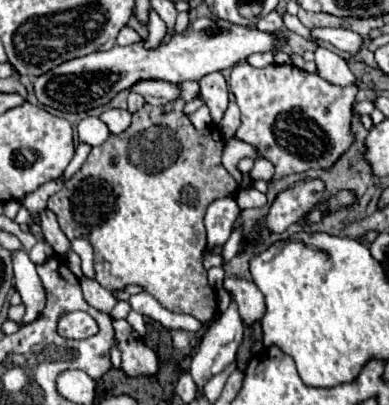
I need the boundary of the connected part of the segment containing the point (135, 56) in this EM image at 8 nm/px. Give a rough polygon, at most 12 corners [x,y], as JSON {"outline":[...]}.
{"outline":[[198,18],[170,44],[114,46],[34,82],[40,104],[88,112],[138,78],[170,84],[278,50],[272,34]]}

